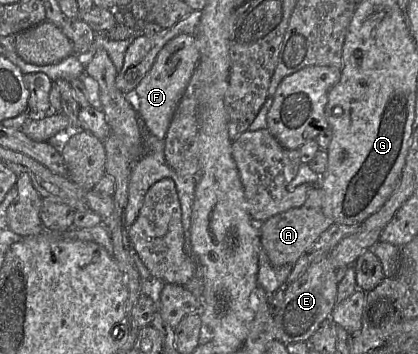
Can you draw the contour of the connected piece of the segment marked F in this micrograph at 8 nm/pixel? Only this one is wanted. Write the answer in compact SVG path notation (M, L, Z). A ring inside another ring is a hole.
M180 34L169 40L157 55L151 69L133 91L137 113L149 133L164 139L177 105L199 62L194 35Z

